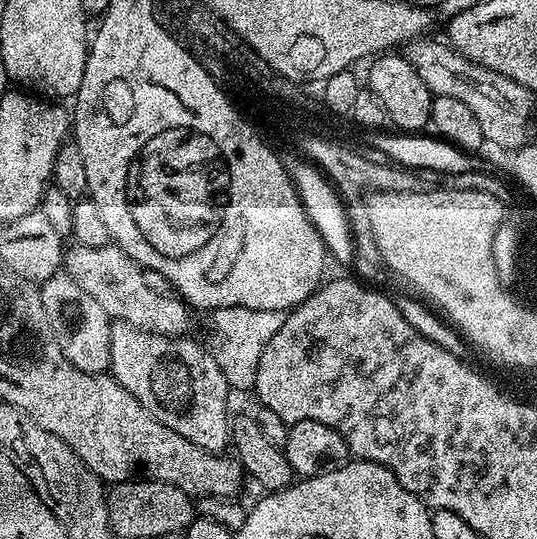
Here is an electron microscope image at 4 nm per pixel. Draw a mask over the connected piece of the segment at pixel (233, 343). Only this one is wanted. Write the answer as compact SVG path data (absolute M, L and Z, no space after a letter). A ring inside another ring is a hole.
M225 307L212 311L213 330L215 332L215 348L213 355L228 387L232 390L252 391L256 384L257 365L265 346L269 344L277 331L285 326L288 311L281 310L253 310L249 307Z

